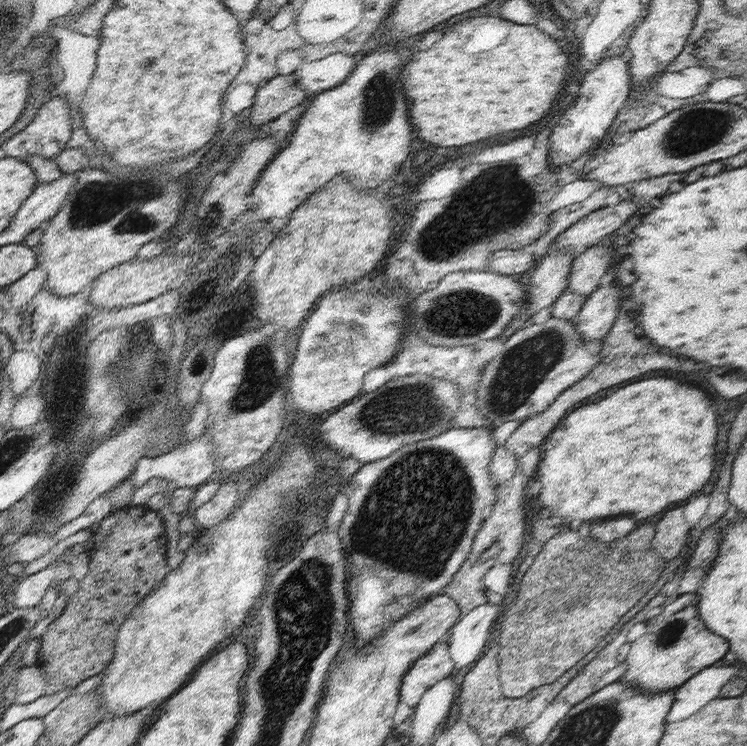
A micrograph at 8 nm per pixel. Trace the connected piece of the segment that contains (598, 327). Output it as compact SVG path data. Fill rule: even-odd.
M618 286L598 287L585 301L572 320L576 330L586 342L600 344L610 332L620 308Z

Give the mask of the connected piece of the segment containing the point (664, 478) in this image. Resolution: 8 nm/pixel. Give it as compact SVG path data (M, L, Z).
M648 378L648 380L640 380L636 384L628 384L624 388L618 388L616 392L612 392L608 398L596 402L596 404L588 404L578 408L576 412L568 414L562 419L547 436L542 446L541 461L538 468L538 482L540 482L540 491L537 494L541 508L550 508L549 519L552 522L560 524L560 526L579 525L582 522L591 523L598 522L600 518L608 518L608 516L618 516L618 514L632 514L635 520L646 520L650 516L656 516L660 512L666 511L666 506L670 504L680 504L688 502L690 496L701 493L702 488L708 484L714 472L714 448L716 448L716 440L718 440L718 424L716 424L716 404L706 396L706 392L702 392L700 388L692 388L688 384L678 384L672 378Z

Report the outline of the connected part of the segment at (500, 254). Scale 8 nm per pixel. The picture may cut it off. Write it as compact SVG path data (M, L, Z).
M508 248L494 252L490 256L487 270L498 274L506 274L507 276L520 277L532 265L537 263L533 251L528 251L525 248L520 250Z

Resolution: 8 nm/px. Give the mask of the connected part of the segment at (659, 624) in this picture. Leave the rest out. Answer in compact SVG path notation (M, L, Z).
M696 593L678 595L665 604L660 614L647 619L646 632L631 642L625 661L628 669L618 681L646 694L660 694L666 690L676 690L702 668L730 656L726 654L728 642L714 634L700 618L698 602Z

